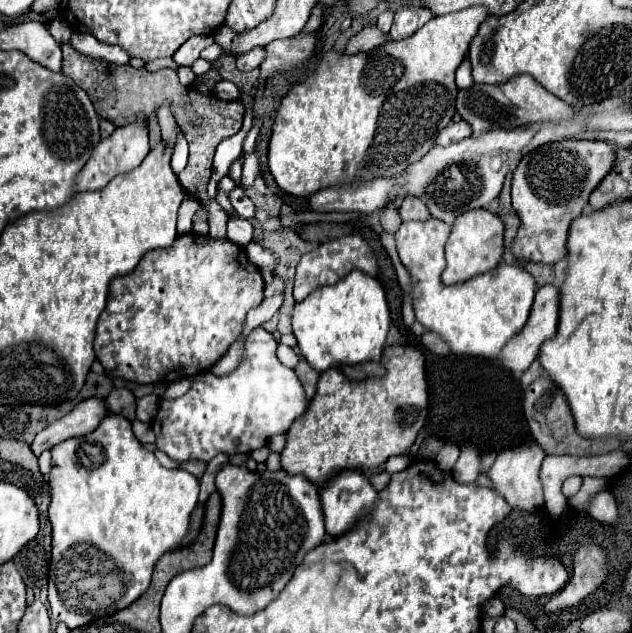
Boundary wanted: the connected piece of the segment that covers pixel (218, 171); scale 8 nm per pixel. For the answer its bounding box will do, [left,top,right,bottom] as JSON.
[207,111,253,199]

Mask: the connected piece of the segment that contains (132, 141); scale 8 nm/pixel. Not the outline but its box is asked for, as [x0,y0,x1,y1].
[77,119,149,191]

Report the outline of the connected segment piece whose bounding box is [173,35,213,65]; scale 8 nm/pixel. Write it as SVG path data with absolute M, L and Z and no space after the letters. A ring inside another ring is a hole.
M199 35L199 37L193 37L189 39L189 43L183 43L181 45L181 51L177 51L177 55L173 55L173 61L177 65L191 65L193 61L197 61L197 55L213 43L213 37L211 35Z

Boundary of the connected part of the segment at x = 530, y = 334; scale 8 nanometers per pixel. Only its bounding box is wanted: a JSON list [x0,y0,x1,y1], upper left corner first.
[501,285,561,371]

